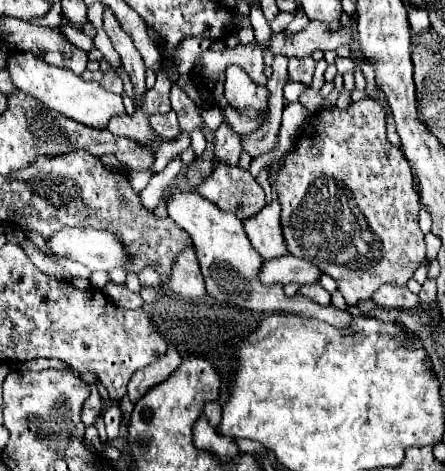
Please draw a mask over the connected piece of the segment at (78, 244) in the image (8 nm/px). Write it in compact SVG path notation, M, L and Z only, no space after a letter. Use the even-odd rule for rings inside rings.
M62 229L52 233L46 239L48 249L52 251L52 255L56 259L70 259L76 263L86 265L90 271L110 271L114 267L126 267L126 257L124 257L124 247L120 243L120 239L116 239L116 235L108 233L108 231L96 231L96 229Z

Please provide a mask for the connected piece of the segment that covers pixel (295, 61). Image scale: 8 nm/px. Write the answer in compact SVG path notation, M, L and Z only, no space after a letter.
M308 55L308 57L292 57L288 63L288 79L290 81L300 81L310 85L312 83L312 73L314 73L314 65L316 61Z

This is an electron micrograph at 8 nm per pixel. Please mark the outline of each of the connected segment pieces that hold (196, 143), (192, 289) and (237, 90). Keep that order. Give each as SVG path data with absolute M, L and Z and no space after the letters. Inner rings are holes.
M199 128L195 129L190 133L190 138L191 138L191 147L195 152L195 156L200 157L200 155L202 155L202 153L205 151L207 144L202 131Z
M186 247L172 267L168 287L184 299L200 299L206 295L204 279L198 267L198 259L192 247Z
M236 65L228 67L225 77L224 95L230 101L230 105L234 105L240 113L248 117L262 115L262 119L266 119L266 101L268 101L266 87L250 83L250 77Z

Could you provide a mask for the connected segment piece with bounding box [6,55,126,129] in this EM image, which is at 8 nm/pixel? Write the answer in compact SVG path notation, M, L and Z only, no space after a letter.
M10 55L6 69L20 91L40 99L48 109L58 111L86 127L104 129L108 127L108 121L112 117L126 113L120 95L102 89L96 81L84 81L80 75L72 71L64 71L62 67L52 67L44 63L44 59L36 59L36 55Z

